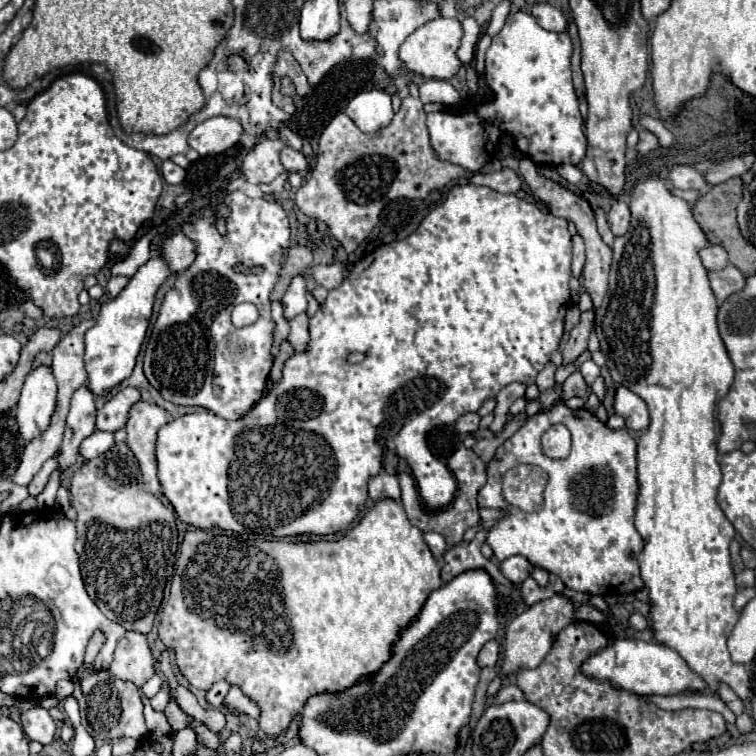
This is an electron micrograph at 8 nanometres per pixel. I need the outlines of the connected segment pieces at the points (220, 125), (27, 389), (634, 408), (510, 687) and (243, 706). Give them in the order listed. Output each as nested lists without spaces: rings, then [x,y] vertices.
[[[215,116],[195,126],[189,134],[189,146],[197,150],[201,156],[221,154],[235,146],[243,136],[243,124],[235,122],[235,118]]]
[[[39,364],[25,378],[25,386],[17,404],[17,424],[25,440],[43,434],[49,426],[51,414],[55,410],[57,382],[51,374],[51,366]]]
[[[621,386],[615,394],[615,412],[625,418],[625,426],[629,430],[647,430],[649,426],[647,404],[625,386]]]
[[[507,684],[503,686],[497,696],[491,700],[491,706],[501,706],[503,702],[509,702],[509,700],[523,700],[523,692],[515,686],[515,684]]]
[[[233,686],[225,698],[225,706],[231,708],[235,714],[247,714],[251,718],[259,718],[259,706],[251,702],[237,686]]]

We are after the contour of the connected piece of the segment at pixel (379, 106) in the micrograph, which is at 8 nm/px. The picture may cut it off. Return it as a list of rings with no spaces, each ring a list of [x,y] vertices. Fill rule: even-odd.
[[[371,90],[357,94],[345,108],[345,114],[363,132],[375,132],[389,126],[393,118],[391,96],[385,90]]]

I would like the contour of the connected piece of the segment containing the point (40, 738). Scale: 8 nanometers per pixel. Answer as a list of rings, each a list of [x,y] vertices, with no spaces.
[[[33,706],[31,710],[25,710],[21,712],[21,724],[29,740],[37,740],[43,746],[51,744],[55,736],[55,722],[49,710],[45,710],[43,706]]]

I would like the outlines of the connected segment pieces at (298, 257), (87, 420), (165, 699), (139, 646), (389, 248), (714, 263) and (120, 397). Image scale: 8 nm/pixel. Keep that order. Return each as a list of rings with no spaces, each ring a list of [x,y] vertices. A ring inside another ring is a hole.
[[[291,246],[285,254],[285,262],[281,266],[281,272],[279,272],[279,280],[271,292],[271,302],[273,300],[281,300],[281,296],[285,294],[285,288],[289,286],[291,278],[297,276],[297,274],[305,274],[309,264],[313,260],[313,254],[309,248],[303,248],[303,246]]]
[[[81,386],[71,400],[71,408],[69,408],[69,416],[67,416],[67,428],[65,428],[65,436],[63,436],[63,444],[61,444],[61,452],[59,452],[59,468],[67,470],[69,466],[73,466],[73,462],[77,460],[77,450],[79,444],[95,432],[95,394],[87,388]]]
[[[161,688],[161,690],[151,698],[151,706],[153,706],[155,710],[163,712],[163,710],[165,710],[165,706],[169,704],[169,700],[171,700],[171,692],[169,692],[169,690],[165,690],[165,688]]]
[[[127,632],[115,648],[113,662],[107,668],[119,680],[135,682],[135,686],[143,686],[155,674],[155,658],[149,650],[147,636],[139,632]]]
[[[465,184],[455,186],[445,204],[439,204],[435,210],[427,214],[427,218],[419,224],[419,228],[401,242],[391,242],[379,246],[375,252],[367,254],[359,260],[351,274],[341,282],[341,286],[329,290],[327,300],[321,304],[319,312],[309,320],[309,344],[307,350],[295,352],[283,368],[281,382],[263,396],[247,416],[239,420],[225,420],[209,410],[199,410],[193,414],[185,414],[159,430],[157,436],[157,464],[159,464],[159,482],[163,486],[163,494],[173,504],[175,512],[185,524],[191,524],[201,530],[221,528],[225,532],[235,532],[239,536],[251,534],[259,538],[285,538],[285,536],[329,536],[337,534],[353,524],[359,518],[367,504],[367,482],[379,474],[383,452],[391,450],[399,458],[403,458],[417,480],[419,494],[427,508],[443,508],[455,496],[455,476],[440,458],[431,454],[427,446],[427,434],[437,426],[455,424],[463,414],[477,412],[487,396],[497,396],[497,392],[511,384],[523,382],[533,384],[537,374],[549,362],[549,356],[559,348],[563,336],[563,320],[569,304],[569,280],[571,280],[571,234],[567,228],[567,220],[553,216],[551,212],[539,210],[535,204],[521,200],[513,194],[499,194],[485,186]],[[361,352],[365,360],[359,364],[349,362],[349,354]]]
[[[709,246],[701,250],[701,258],[707,270],[725,270],[727,268],[727,250],[723,246]]]
[[[123,388],[117,394],[111,396],[111,400],[105,402],[97,416],[97,430],[103,432],[115,432],[125,426],[129,408],[141,400],[141,394],[137,388]]]

